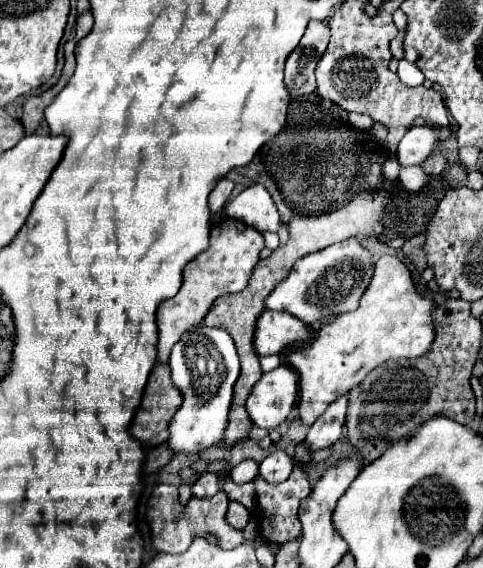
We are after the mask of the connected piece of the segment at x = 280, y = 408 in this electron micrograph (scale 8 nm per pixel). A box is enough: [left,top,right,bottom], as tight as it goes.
[245,363,297,429]

